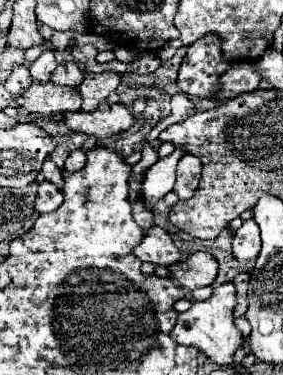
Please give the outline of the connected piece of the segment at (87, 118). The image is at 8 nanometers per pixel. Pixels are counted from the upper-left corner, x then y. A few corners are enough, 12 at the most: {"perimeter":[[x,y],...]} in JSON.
{"perimeter":[[103,101],[93,113],[63,113],[71,131],[105,139],[135,125],[121,105]]}

